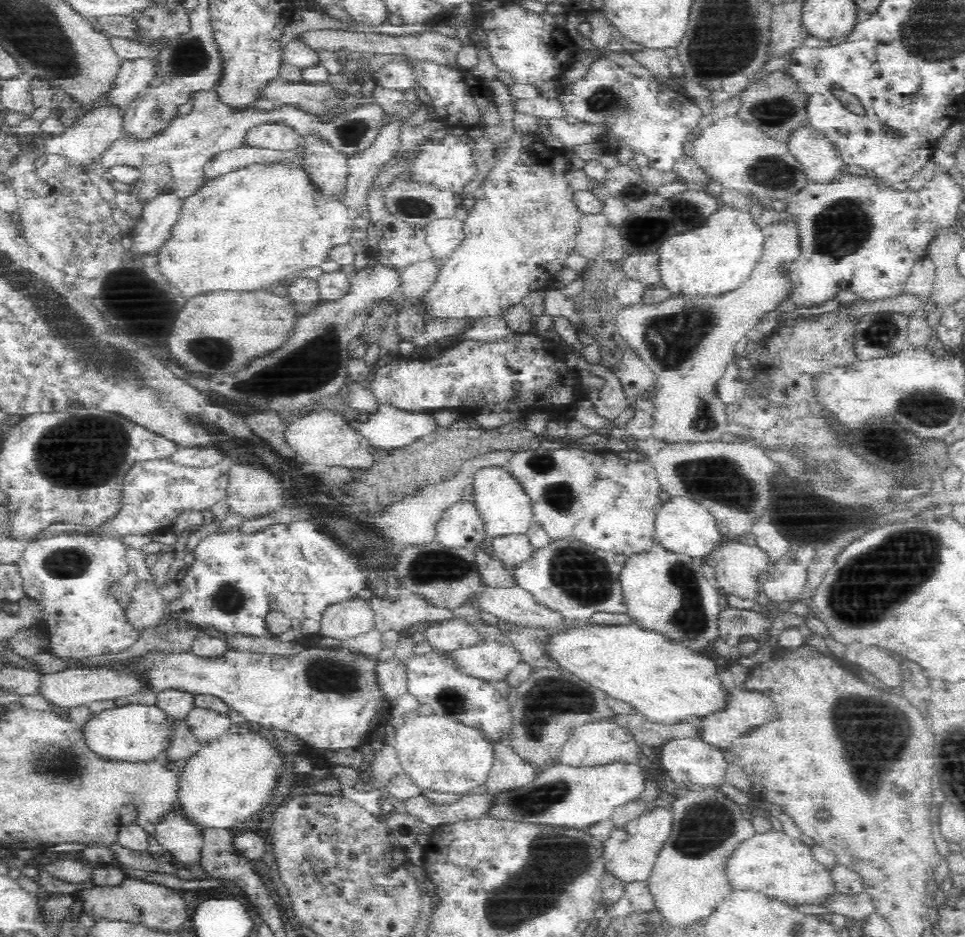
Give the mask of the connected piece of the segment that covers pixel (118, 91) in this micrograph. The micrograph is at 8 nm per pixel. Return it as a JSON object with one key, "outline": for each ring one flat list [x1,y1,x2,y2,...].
{"outline":[[152,59,121,61,110,90,98,105,123,109,139,95,142,89,148,86,150,78,154,76,152,68,154,68]]}

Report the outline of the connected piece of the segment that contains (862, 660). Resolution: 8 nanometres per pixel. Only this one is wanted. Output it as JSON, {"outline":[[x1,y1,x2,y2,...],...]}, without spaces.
{"outline":[[854,642,846,645,846,662,854,662,868,672,872,672,878,680,882,680,888,686,900,684,900,662,894,660,890,654,886,654,880,648,864,646,862,642]]}

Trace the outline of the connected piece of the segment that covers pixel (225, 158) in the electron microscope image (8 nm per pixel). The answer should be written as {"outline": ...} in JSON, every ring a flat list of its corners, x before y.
{"outline":[[240,147,217,154,206,166,205,174,208,180,222,174,244,168,252,162,270,162,270,160,293,160,300,162,302,149,295,151,273,151,254,147]]}

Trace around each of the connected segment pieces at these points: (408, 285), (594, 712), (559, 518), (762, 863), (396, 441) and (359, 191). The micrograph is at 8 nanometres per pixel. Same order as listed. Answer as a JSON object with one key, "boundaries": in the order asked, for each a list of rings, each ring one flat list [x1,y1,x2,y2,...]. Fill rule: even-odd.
{"boundaries":[[[433,261,421,262,404,268,399,274,399,291,406,296,424,298,427,292,436,284,441,266]],[[540,667,521,682,512,692,512,716,515,722,511,748,537,769,552,764,568,740,570,730,596,719,616,718,606,702,606,693,583,678,562,669,548,668,548,680],[544,712,544,716,540,716]],[[562,442,550,443,541,449,526,450,510,453,509,460,506,467,509,471,522,483,525,488,526,494,531,499,535,522,539,523,541,527,553,538,562,539,566,537,576,538,586,545,592,546,592,548,600,549,603,551,610,551,613,553,623,555,639,555,648,552,655,543,654,524,655,518,658,515,658,510,662,507,663,502,658,497,660,494,660,483,658,482,654,468,650,464,650,461,641,458,637,461,630,461,618,457,616,452,604,451,602,449,596,449,595,451,586,452,586,447,576,447,572,445,563,444]],[[775,830,764,834,758,833,748,842,744,842,744,846,740,846,740,850,728,862,728,878,736,890,760,890,766,896,776,896,794,906,826,906,831,896,840,894,836,889,832,870,818,862,808,846,804,846,800,840,792,840,786,833]],[[380,405,374,414,369,415,367,422,360,423,355,418,351,418,351,424,356,431,361,433,372,444,373,448,389,451,394,448,404,447,422,436,440,430,440,425,433,412,407,412,399,410,390,405]],[[400,123,386,125,370,148,347,157,347,180,342,190,342,201,352,213,352,218,368,211,368,197,378,168,392,158,401,146,398,132]]]}

